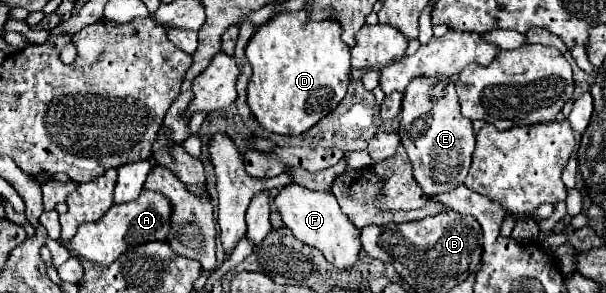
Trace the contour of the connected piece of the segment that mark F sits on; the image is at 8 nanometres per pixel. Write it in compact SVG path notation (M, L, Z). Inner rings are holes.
M290 183L280 191L280 195L274 201L282 215L284 225L294 233L296 239L320 249L322 255L326 257L326 261L330 261L338 271L350 271L356 265L358 253L362 249L360 229L356 229L354 223L342 213L342 209L332 193L308 191L308 189L302 189L300 185Z

